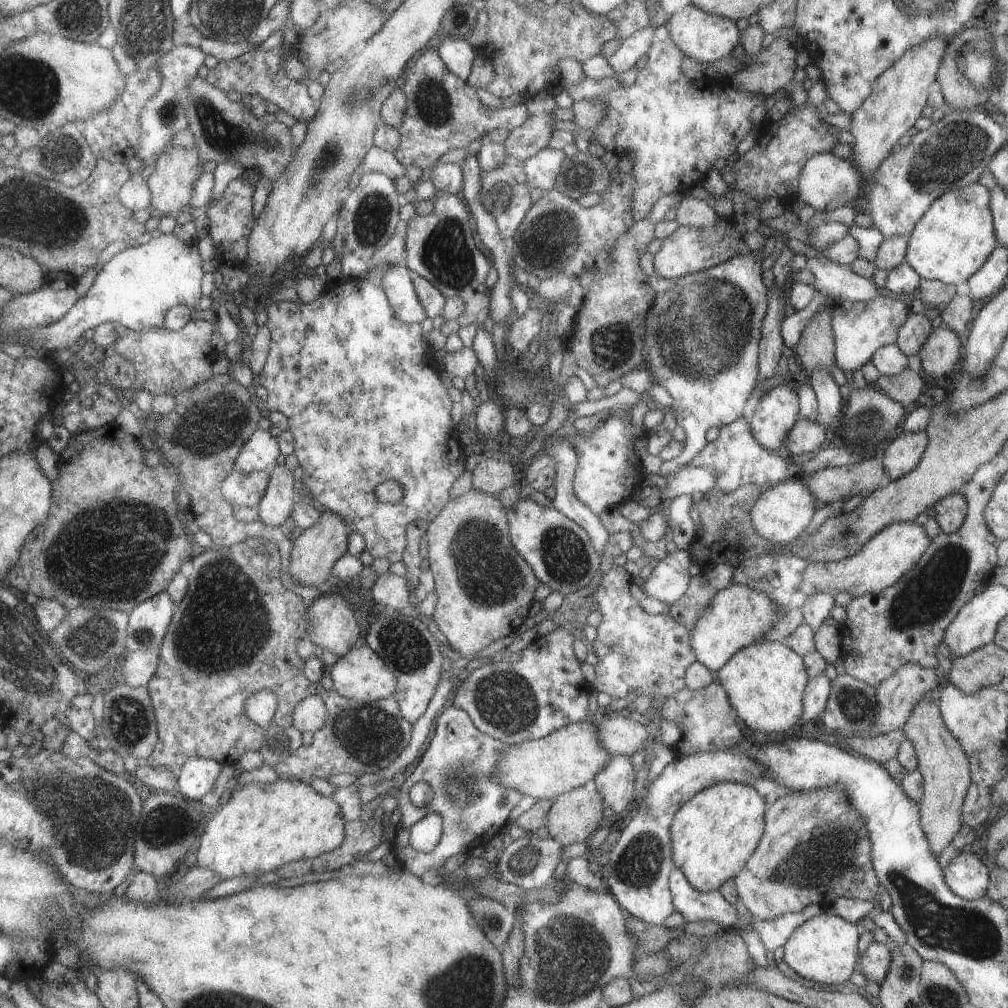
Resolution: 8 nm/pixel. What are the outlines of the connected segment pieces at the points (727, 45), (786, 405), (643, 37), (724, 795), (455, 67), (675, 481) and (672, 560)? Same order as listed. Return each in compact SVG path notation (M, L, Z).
M691 4L689 8L685 8L685 12L675 14L673 18L667 18L667 26L671 30L671 38L673 42L693 60L697 62L707 62L713 64L721 58L729 58L735 54L737 42L739 42L739 34L735 28L735 20L729 18L721 18L715 14L709 14L701 8L697 8L695 4Z
M791 384L773 386L759 402L747 412L747 426L753 440L767 450L779 448L781 442L789 436L789 430L799 420L799 402L797 392L791 390Z
M649 26L649 28L635 32L631 38L621 40L619 48L607 56L607 64L613 68L613 72L623 74L623 72L631 70L645 54L649 54L649 50L653 48L657 30L659 28Z
M721 782L711 788L699 788L697 796L691 798L681 810L673 812L673 826L671 826L671 838L673 838L673 860L675 866L685 870L689 882L701 890L701 892L715 892L725 886L731 878L737 876L737 872L743 868L755 846L759 844L763 836L763 810L765 802L763 798L747 784L741 782Z
M453 36L439 38L435 42L435 46L437 46L437 52L441 54L441 58L445 60L445 64L449 66L449 70L453 74L457 74L459 78L467 80L473 70L473 64L475 64L477 50L467 40L459 40Z
M685 468L667 476L667 486L659 490L659 500L675 500L681 496L693 496L693 492L709 494L717 484L717 474L705 468Z
M675 550L665 560L655 562L657 568L653 576L645 582L645 594L649 598L661 600L673 606L677 600L685 596L689 590L693 576L689 574L689 566L693 562L693 554L689 550Z

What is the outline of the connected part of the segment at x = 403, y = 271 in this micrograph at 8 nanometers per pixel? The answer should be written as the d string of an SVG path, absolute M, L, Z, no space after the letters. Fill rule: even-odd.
M405 264L395 266L385 276L385 292L389 302L393 304L395 314L407 324L421 324L425 318L429 318L429 312L417 294L417 276L419 274Z

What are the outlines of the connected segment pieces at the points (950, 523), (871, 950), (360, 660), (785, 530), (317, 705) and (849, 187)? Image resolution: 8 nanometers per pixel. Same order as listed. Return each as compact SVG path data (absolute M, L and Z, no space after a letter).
M953 492L951 496L941 498L931 508L935 512L935 520L939 524L939 532L943 536L955 534L957 528L963 524L965 516L967 516L967 502L965 502L965 498L959 492Z
M869 944L865 952L859 956L857 970L865 976L867 982L881 984L883 978L889 974L889 966L893 962L893 954L889 944Z
M363 644L361 648L351 650L349 654L345 654L339 662L335 662L329 668L329 674L335 682L335 690L339 690L339 694L351 698L351 700L359 700L365 704L371 702L381 702L385 698L391 698L397 692L397 676L393 674L393 670L389 670L387 662L381 658L381 654L377 654L377 650L373 646Z
M785 478L783 482L763 490L757 496L753 506L749 508L749 522L753 526L753 532L759 538L763 538L765 542L769 542L771 546L789 544L807 528L807 524L817 508L819 508L817 500L807 490L807 486L803 486L803 482L799 482L799 478Z
M309 696L305 698L305 702L301 702L301 706L297 706L295 714L293 714L293 728L297 728L301 734L303 732L313 732L317 734L329 718L329 708L323 700L323 696Z
M831 152L815 154L813 158L809 158L803 164L803 168L799 172L797 196L801 202L805 202L805 206L815 208L817 212L827 212L827 210L835 210L839 206L849 206L863 192L863 184L865 182L861 180L861 174L857 172L857 168L851 162L839 160Z

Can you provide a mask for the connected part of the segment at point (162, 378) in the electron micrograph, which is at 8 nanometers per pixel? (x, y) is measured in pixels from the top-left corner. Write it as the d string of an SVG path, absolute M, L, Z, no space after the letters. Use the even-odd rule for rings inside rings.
M193 320L179 332L171 332L165 326L149 332L125 330L125 334L121 334L113 344L111 352L125 356L137 366L139 376L131 390L147 390L153 396L175 396L177 392L193 390L215 376L213 364L217 362L219 352L213 346L213 336L215 322L211 320Z

